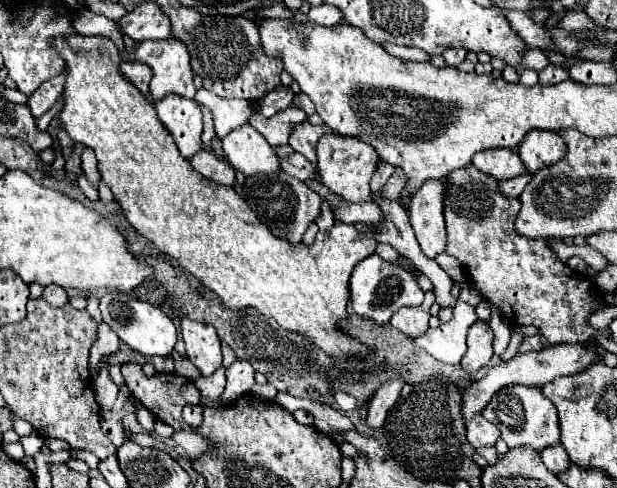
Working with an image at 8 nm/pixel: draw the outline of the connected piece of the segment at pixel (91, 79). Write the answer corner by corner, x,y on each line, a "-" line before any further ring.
74,32
64,38
52,38
50,44
66,62
64,108
58,114
62,128
74,142
94,150
102,182
112,190
126,220
140,236
154,242
162,254
178,260
184,270
194,274
204,286
212,288
228,308
258,308
260,314
274,318
282,328
308,336
330,356
362,358
362,354
366,354
366,348
340,332
336,322
348,316
348,282
354,266
372,256
378,246
372,232
360,232
354,224
336,220
332,230
316,234
316,242
310,248
304,244
290,246
286,240
276,238
232,186
204,178
186,158
182,158
174,138
158,120
154,104
142,96
140,90
134,90
134,84
118,70
122,56
110,38
90,38

